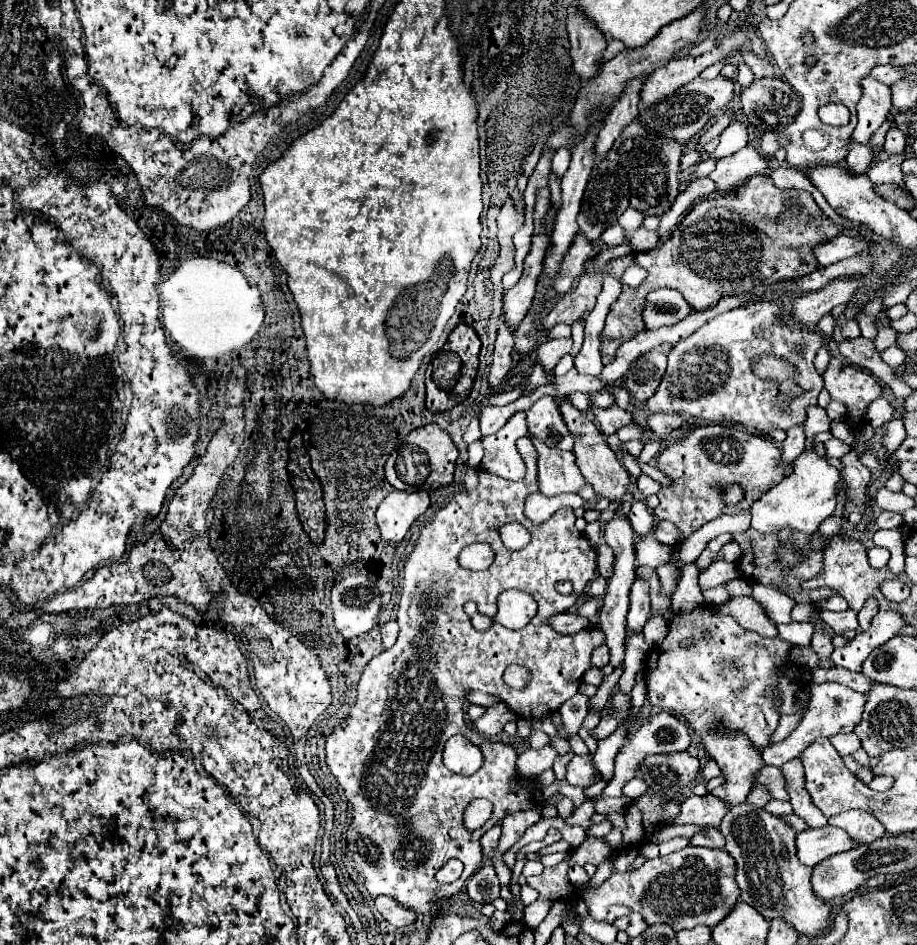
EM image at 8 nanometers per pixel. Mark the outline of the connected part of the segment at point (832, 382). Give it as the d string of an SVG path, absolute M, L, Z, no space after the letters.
M831 358L823 374L825 390L831 394L831 400L841 400L847 404L847 414L855 424L865 424L867 406L881 396L881 386L877 378L869 372L863 372L841 358Z

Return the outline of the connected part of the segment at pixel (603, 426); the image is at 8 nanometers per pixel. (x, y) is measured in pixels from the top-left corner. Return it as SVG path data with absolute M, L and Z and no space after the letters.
M609 406L609 408L591 408L593 410L593 422L599 426L599 430L609 436L609 434L615 434L621 426L625 424L631 424L633 416L631 412L627 410L621 410L619 406Z

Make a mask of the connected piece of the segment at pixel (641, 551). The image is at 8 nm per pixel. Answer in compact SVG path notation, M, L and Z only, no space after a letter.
M637 536L637 566L649 566L649 568L659 568L663 564L669 562L673 548L661 544L659 540L655 540L655 536Z

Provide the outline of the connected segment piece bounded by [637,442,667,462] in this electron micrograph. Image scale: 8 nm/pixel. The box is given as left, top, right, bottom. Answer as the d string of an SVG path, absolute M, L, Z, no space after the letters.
M647 442L645 448L643 448L643 452L637 456L639 462L649 462L651 458L655 458L665 444L667 444L667 442Z

